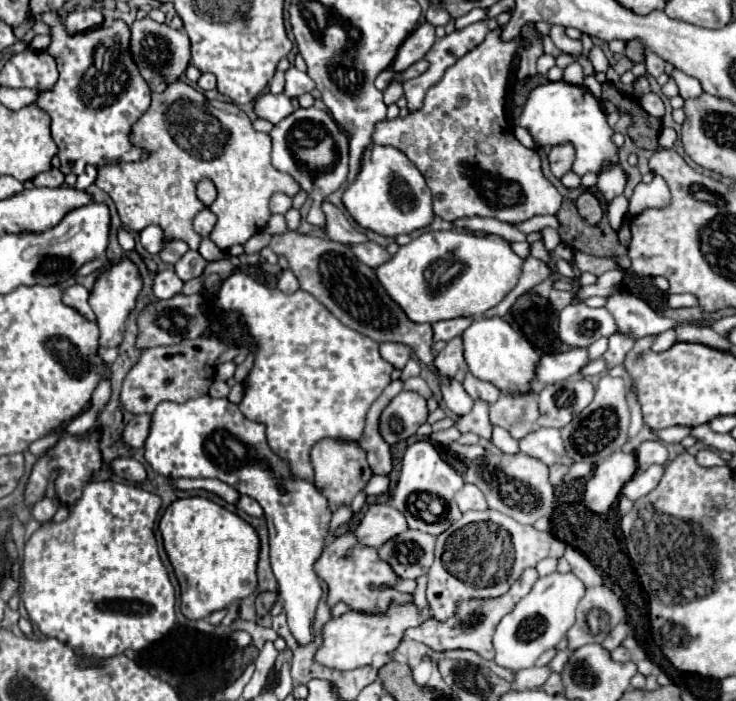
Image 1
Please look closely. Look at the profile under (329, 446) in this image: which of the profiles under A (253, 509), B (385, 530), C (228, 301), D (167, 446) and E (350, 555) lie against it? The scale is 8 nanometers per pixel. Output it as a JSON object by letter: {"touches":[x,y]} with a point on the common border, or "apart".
{"A":"apart","B":"apart","C":{"touches":[320,440]},"D":{"touches":[323,494]},"E":"apart"}

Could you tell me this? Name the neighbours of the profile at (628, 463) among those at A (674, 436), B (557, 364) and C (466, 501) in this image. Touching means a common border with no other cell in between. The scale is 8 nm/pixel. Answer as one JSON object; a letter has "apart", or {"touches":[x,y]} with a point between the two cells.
{"A":"apart","B":"apart","C":"apart"}

